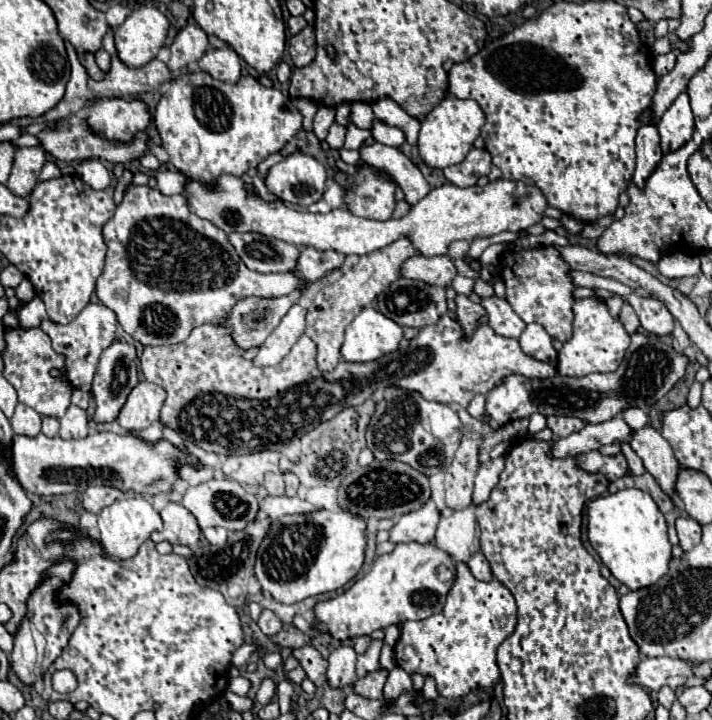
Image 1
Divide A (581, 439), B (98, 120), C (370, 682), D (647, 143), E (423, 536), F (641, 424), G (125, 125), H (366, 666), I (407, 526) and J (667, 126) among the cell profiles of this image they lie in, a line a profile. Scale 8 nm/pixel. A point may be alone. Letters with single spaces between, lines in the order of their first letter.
A
B G
C
D
E I
F
H
J

